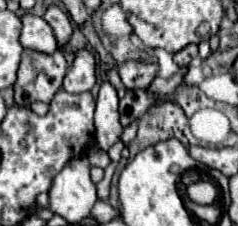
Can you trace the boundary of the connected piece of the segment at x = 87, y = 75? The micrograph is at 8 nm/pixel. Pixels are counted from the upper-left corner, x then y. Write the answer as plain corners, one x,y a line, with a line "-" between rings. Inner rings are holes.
82,48
76,52
74,64
70,66
66,78
64,78
64,90
66,92
86,92
92,90
92,86
96,84
96,58
90,50

